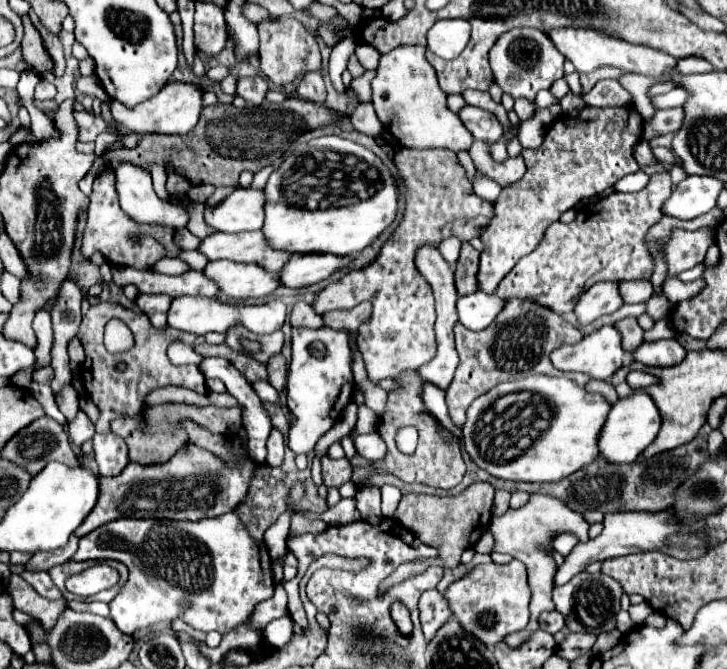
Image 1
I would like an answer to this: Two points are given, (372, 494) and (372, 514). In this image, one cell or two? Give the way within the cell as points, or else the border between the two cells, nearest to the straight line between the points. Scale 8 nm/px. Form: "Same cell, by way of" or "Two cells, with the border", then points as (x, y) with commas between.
Same cell, by way of (374, 504)

